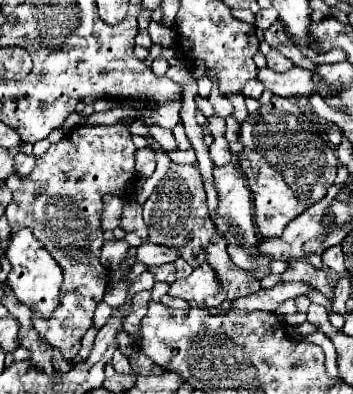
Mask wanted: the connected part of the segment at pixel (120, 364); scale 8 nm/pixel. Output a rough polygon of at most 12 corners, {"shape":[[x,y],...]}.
{"shape":[[120,350],[114,352],[112,366],[116,372],[132,374],[132,366]]}

